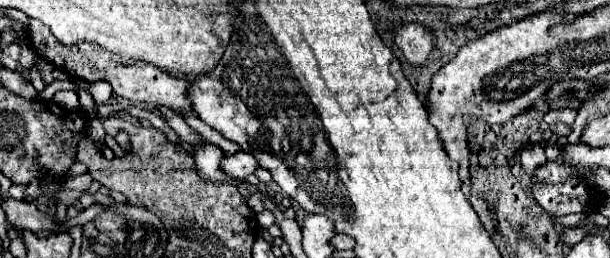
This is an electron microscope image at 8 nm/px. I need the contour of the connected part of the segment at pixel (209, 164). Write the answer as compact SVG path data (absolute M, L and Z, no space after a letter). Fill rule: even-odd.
M204 141L202 145L194 147L194 163L198 169L198 175L204 181L210 183L232 183L232 185L240 185L238 179L228 179L224 175L224 171L220 171L220 159L224 157L224 153L220 151L220 147L210 145L208 141Z

